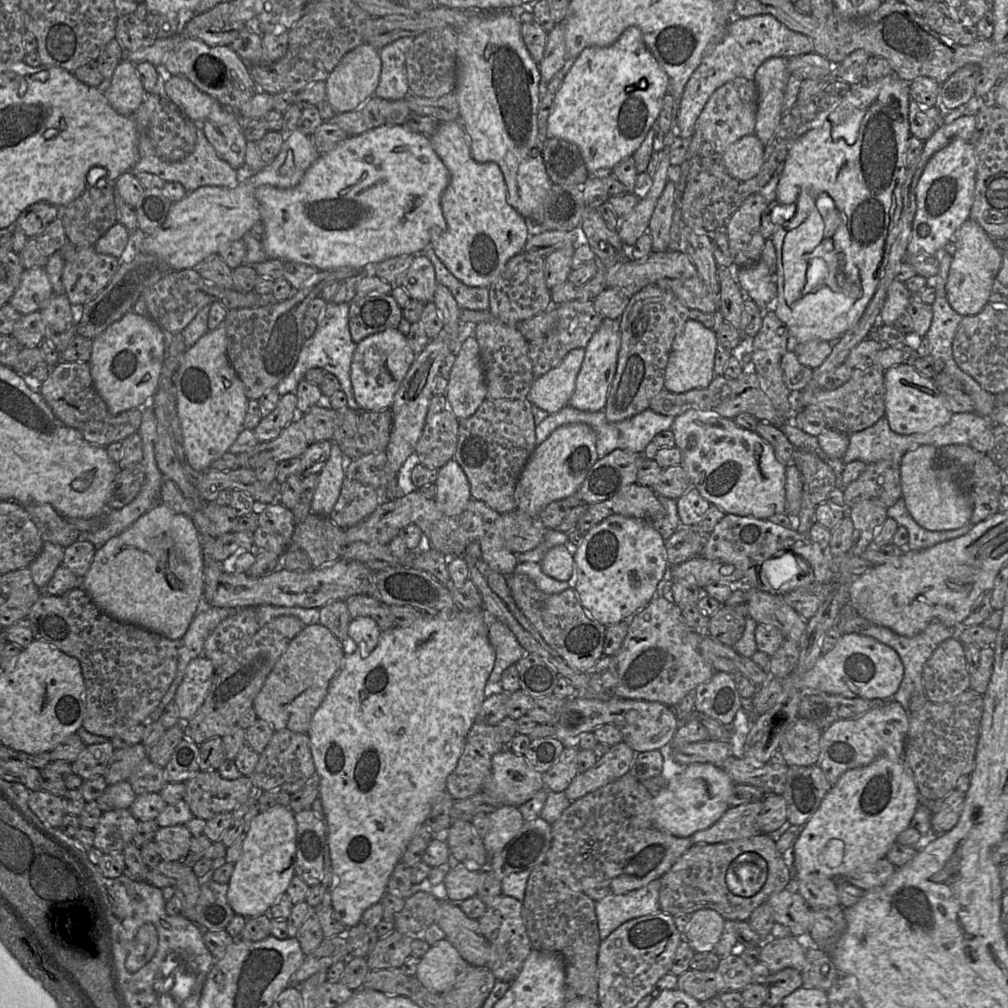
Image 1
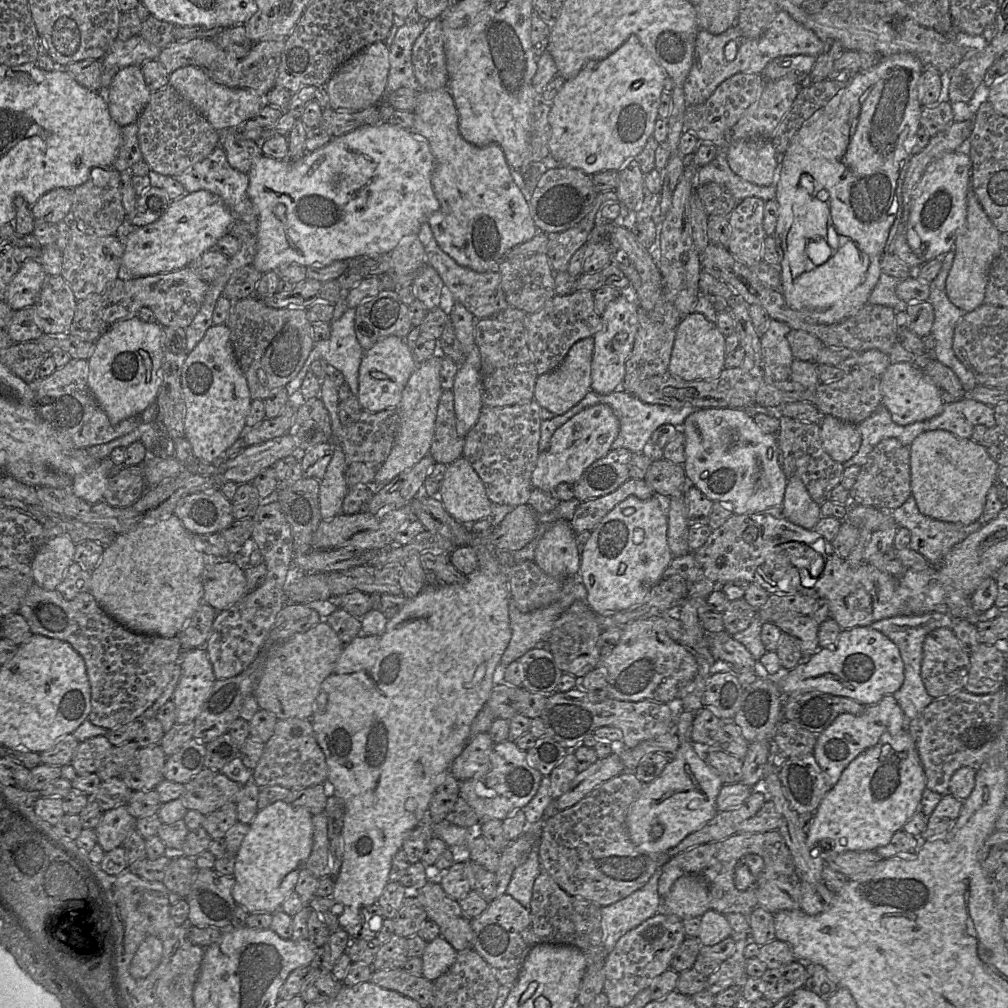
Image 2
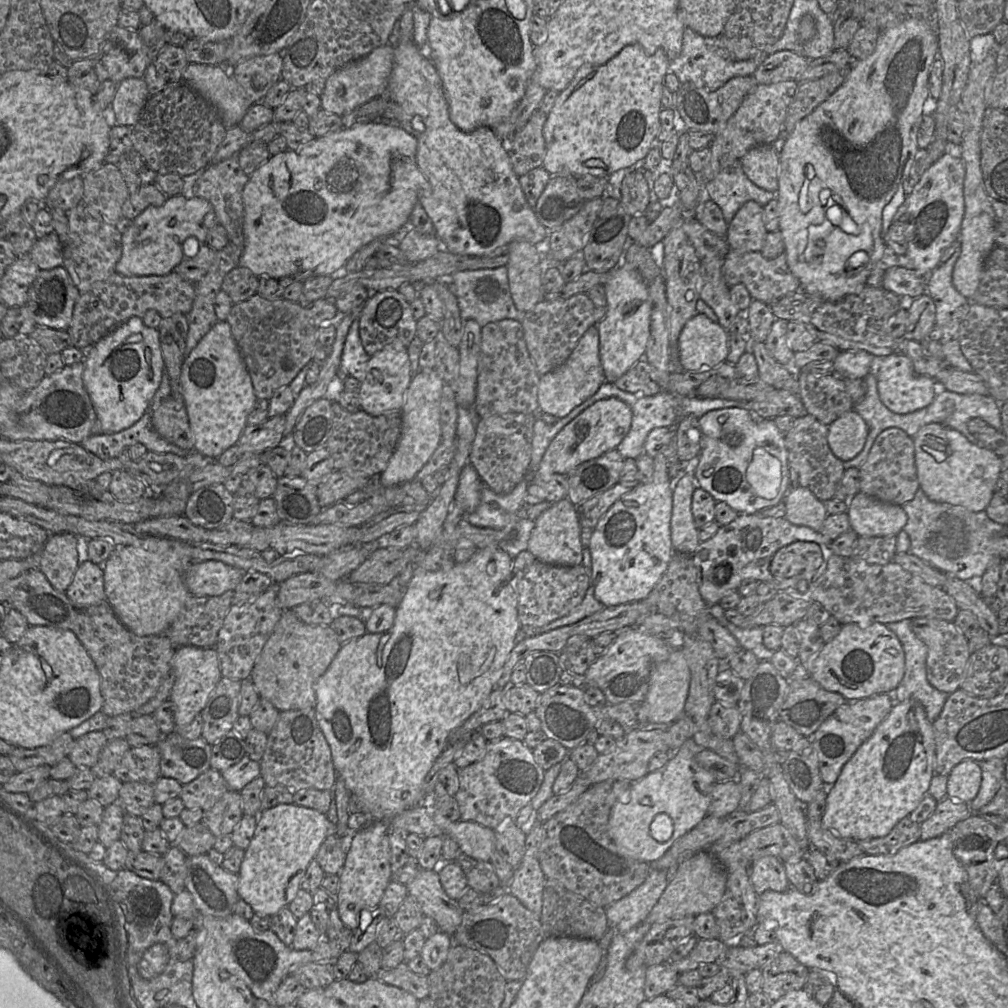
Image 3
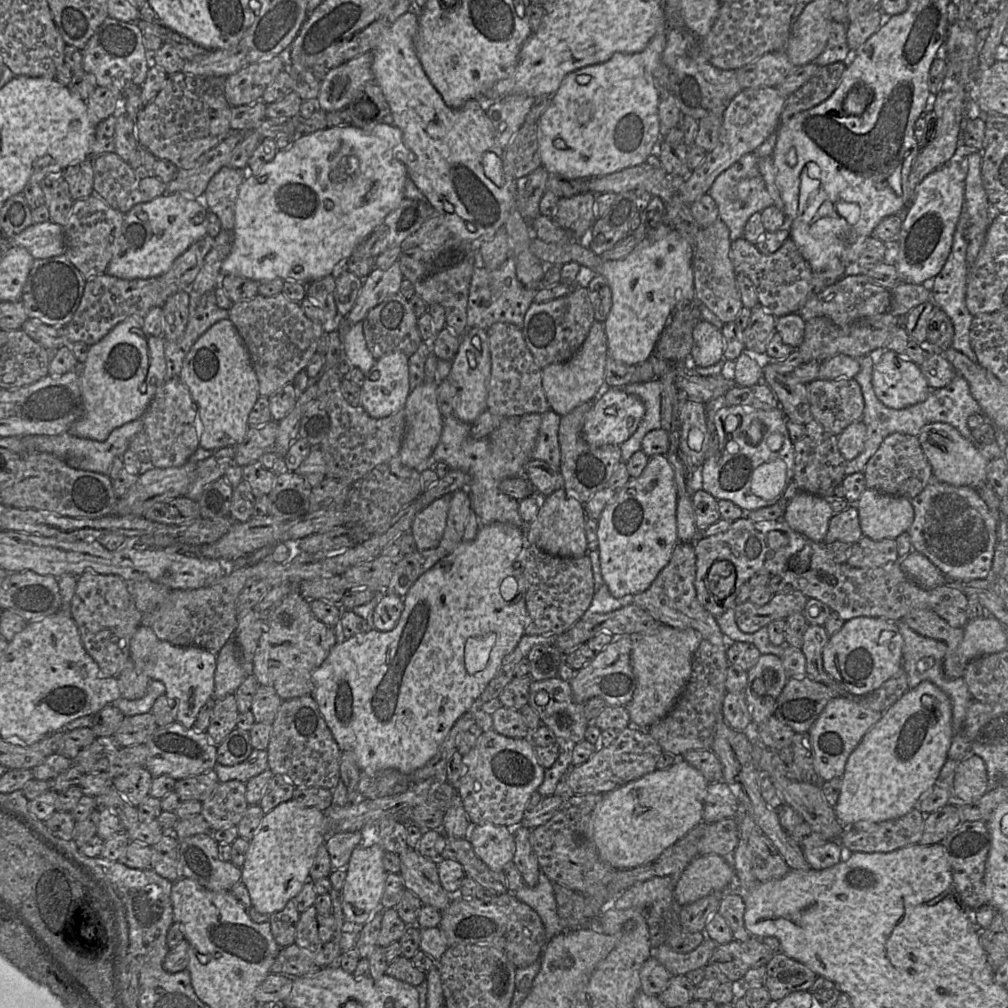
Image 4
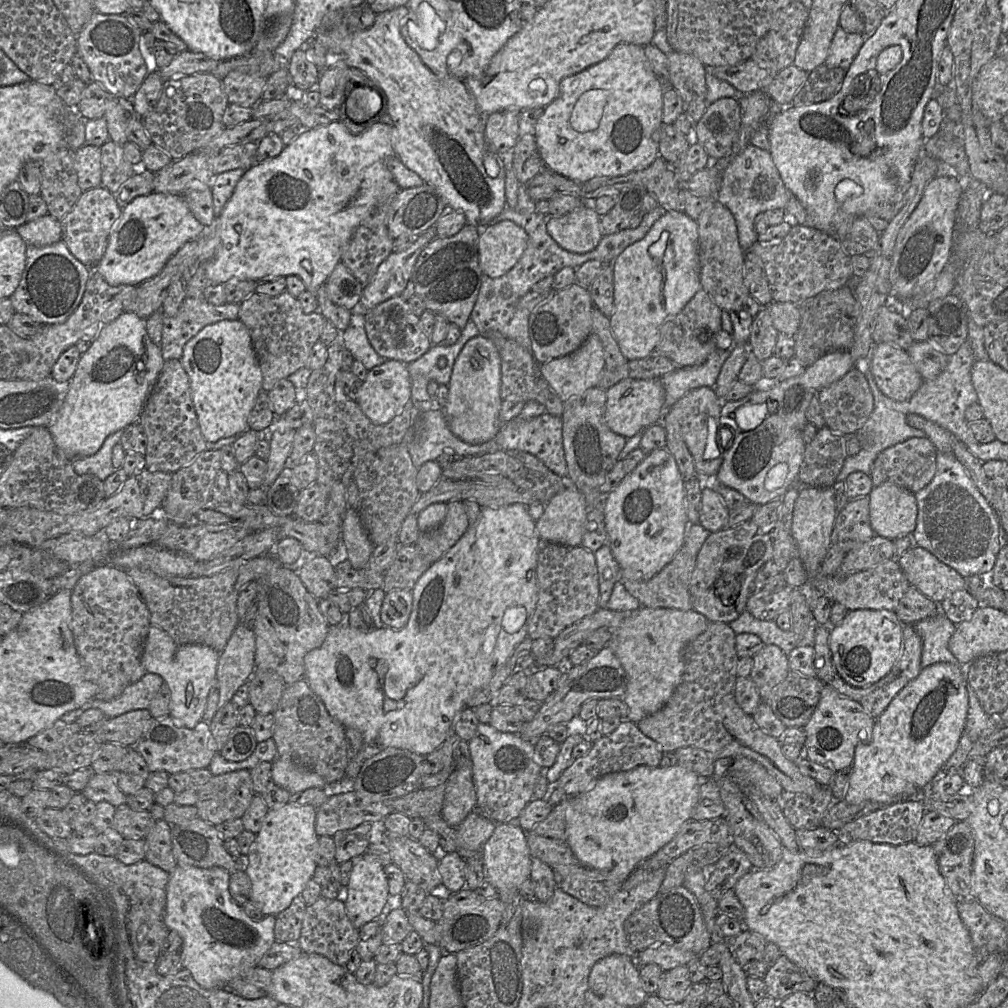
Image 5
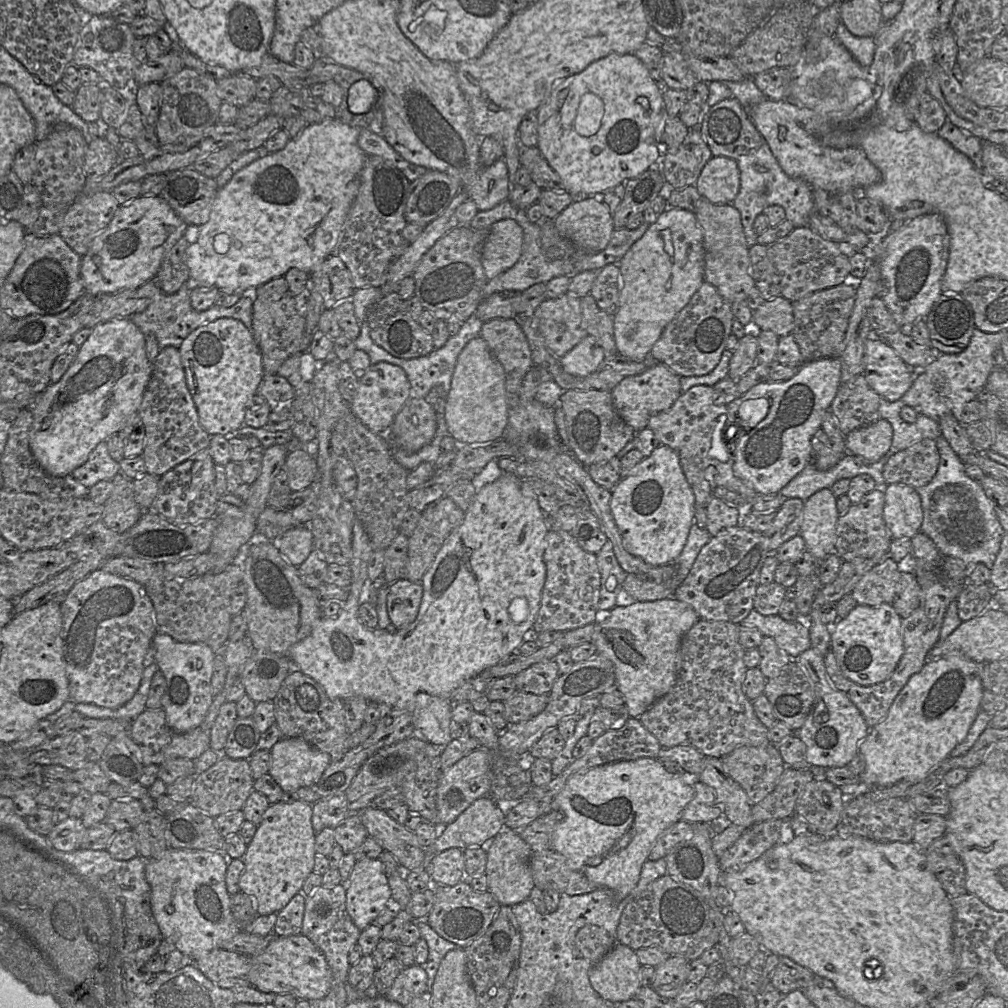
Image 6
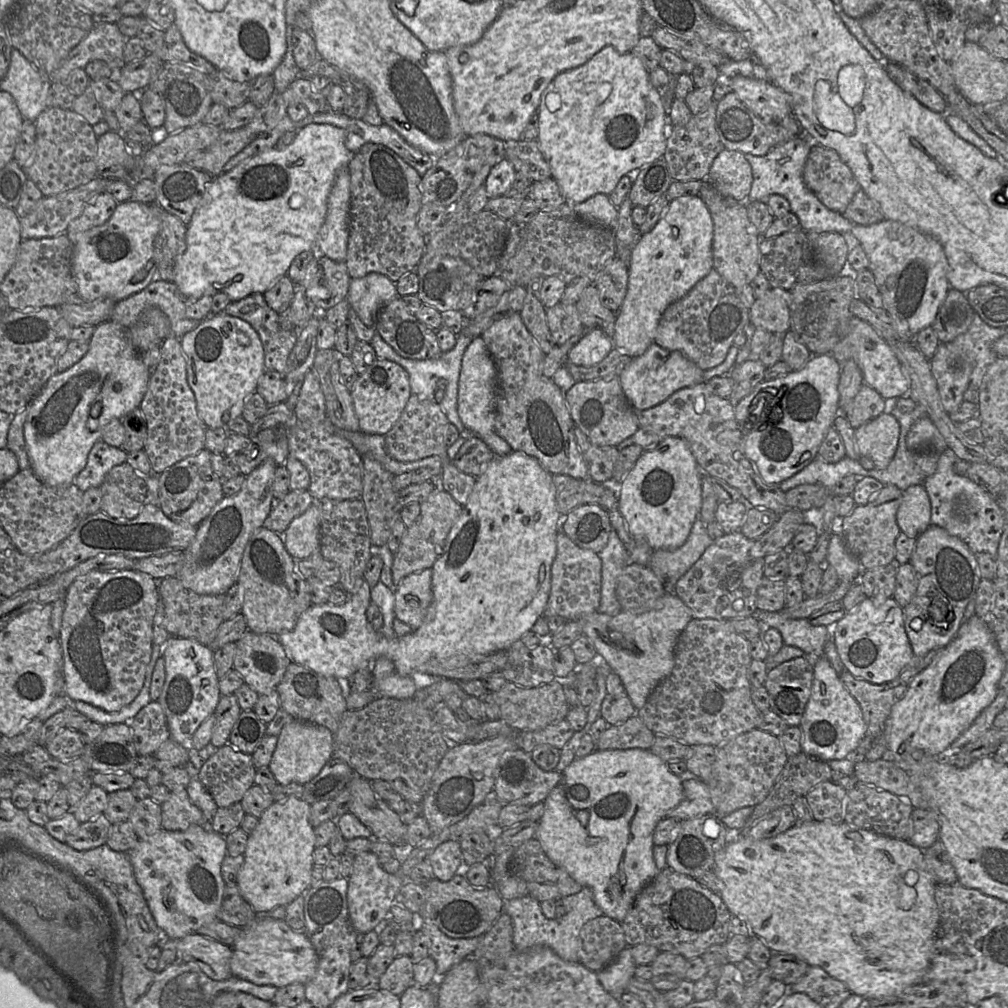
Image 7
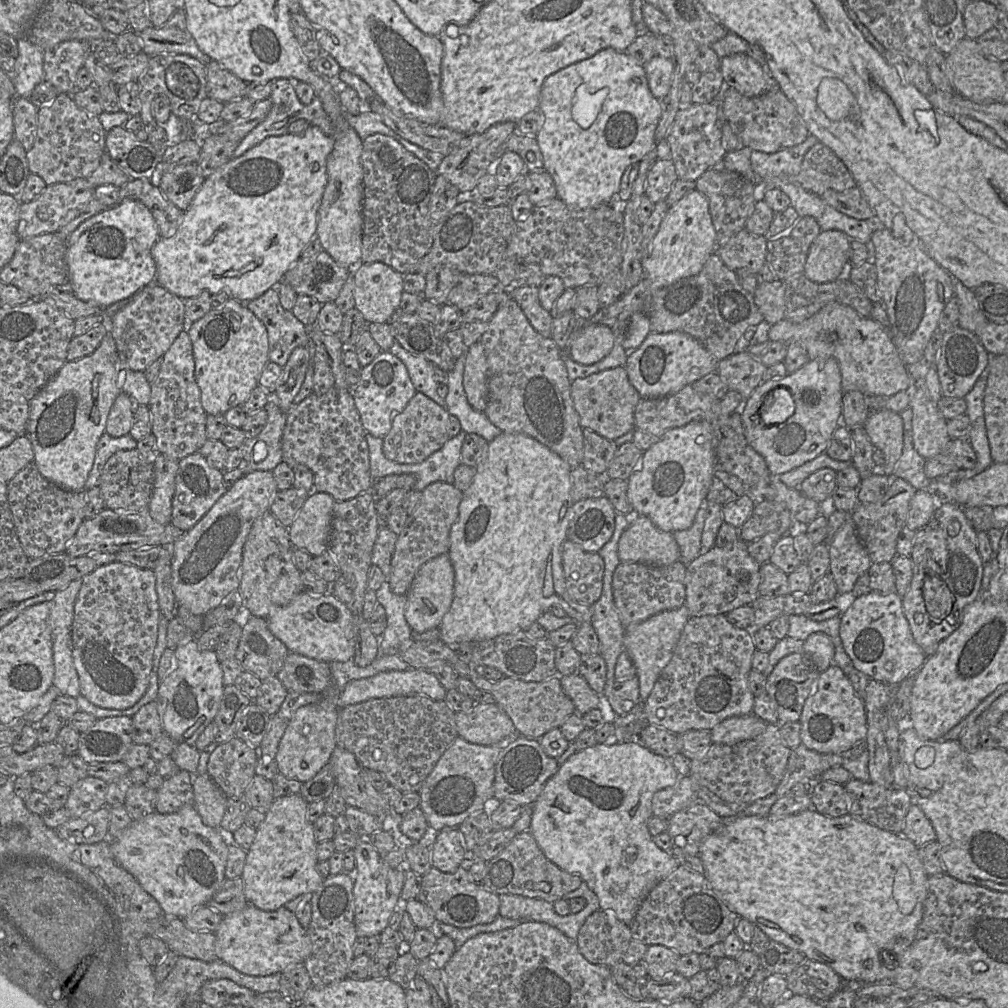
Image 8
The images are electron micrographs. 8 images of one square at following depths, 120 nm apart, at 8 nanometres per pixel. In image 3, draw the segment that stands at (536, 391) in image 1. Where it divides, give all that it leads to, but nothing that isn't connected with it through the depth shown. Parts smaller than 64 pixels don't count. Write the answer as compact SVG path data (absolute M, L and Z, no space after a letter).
M593 325L584 333L569 358L562 365L540 376L539 408L558 419L566 417L575 407L593 396L605 381L599 353L599 331L597 325Z

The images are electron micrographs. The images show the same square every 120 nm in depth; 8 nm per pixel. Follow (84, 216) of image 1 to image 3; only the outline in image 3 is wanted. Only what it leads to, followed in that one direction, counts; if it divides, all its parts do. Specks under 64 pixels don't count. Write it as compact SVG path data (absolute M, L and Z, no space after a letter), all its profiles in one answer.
M104 163L83 177L82 203L98 220L115 225L123 218L122 207L130 193L117 165Z

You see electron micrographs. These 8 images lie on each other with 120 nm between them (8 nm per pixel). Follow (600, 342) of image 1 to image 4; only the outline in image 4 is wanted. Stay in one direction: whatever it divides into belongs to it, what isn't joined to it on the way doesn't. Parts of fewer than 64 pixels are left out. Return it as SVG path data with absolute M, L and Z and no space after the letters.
M675 228L659 240L642 239L630 254L618 260L603 261L586 246L586 239L580 242L546 243L533 238L530 251L543 262L560 267L575 261L588 276L602 275L606 278L612 293L612 307L603 324L608 352L612 358L629 366L647 361L656 352L657 341L674 311L695 300L693 242L682 236Z

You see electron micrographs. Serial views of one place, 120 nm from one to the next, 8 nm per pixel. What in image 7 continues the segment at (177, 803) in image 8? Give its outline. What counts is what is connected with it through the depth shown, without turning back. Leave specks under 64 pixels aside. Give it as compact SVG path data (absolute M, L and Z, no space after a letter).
M186 788L170 792L161 810L162 829L165 831L185 831L194 825L209 826L202 811L190 800Z

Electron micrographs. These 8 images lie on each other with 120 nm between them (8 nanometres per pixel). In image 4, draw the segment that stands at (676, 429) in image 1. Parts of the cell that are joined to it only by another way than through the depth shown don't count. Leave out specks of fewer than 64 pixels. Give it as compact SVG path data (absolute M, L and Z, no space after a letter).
M735 405L719 409L714 417L719 439L718 450L703 464L703 490L717 500L732 501L745 512L777 503L794 477L795 450L786 426L787 420L781 407L762 410L751 406Z

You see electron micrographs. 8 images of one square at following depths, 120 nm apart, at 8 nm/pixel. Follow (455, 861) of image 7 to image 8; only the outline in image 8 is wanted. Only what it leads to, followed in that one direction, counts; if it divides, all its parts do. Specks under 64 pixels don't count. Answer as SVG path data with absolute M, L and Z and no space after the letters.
M446 827L438 832L431 848L432 867L444 873L454 873L460 866L465 866L466 849L458 828Z

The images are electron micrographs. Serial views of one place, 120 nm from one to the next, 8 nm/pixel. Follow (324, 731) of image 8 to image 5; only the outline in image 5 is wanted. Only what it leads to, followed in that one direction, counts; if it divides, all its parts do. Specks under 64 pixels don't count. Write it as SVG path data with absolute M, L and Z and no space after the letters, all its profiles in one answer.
M277 756L272 762L272 780L291 794L327 785L320 775L300 766L290 756Z

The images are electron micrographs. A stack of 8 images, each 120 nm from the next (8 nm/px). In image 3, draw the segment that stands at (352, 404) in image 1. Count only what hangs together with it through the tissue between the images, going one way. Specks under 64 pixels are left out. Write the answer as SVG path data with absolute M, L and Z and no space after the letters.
M359 319L353 321L345 339L341 357L340 370L346 376L353 376L360 382L366 377L369 354L365 351L360 334Z

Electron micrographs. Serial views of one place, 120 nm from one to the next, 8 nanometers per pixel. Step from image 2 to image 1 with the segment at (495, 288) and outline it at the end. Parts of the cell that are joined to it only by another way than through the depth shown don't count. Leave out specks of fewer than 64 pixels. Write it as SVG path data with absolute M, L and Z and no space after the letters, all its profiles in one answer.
M431 243L420 254L431 261L435 269L437 282L451 291L461 309L489 310L489 288L467 286L458 280L438 258Z

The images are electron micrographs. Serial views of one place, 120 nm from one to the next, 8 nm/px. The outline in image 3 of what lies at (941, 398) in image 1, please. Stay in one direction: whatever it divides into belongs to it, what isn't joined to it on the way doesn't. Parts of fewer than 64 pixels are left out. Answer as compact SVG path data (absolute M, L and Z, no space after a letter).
M894 352L880 361L875 368L875 377L880 400L896 414L908 414L928 407L939 391L939 384L933 378L918 374L911 360L899 352Z

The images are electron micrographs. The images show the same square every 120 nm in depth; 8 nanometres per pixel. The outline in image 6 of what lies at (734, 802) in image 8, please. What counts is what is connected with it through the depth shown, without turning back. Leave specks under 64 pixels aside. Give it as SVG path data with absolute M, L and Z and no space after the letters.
M778 744L740 746L721 757L725 771L745 790L751 804L761 802L776 787L786 764Z

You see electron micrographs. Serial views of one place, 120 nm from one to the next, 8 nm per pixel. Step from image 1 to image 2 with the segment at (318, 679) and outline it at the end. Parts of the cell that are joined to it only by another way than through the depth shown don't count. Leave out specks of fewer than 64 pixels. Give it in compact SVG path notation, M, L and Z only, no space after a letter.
M325 620L308 631L289 638L267 661L253 693L260 709L275 714L279 720L288 718L311 720L322 683L333 672L344 648L343 642Z

